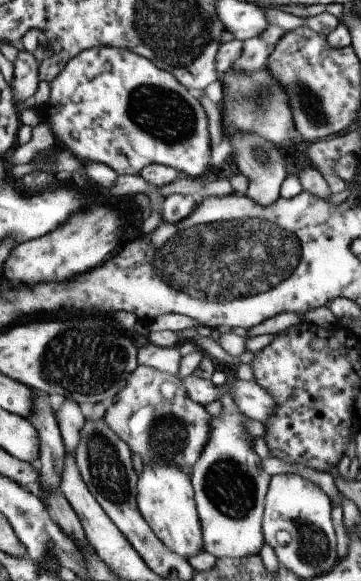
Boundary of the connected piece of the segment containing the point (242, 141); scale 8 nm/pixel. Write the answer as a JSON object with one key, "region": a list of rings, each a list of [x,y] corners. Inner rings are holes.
{"region":[[[223,124],[223,128],[225,136],[228,138],[231,148],[233,148],[234,162],[240,174],[248,180],[247,194],[263,206],[275,204],[281,196],[281,186],[283,186],[283,182],[289,175],[287,166],[285,166],[285,150],[277,148],[273,142],[269,142],[267,138],[263,138],[259,134],[245,135],[243,132],[229,134],[225,124]]]}

